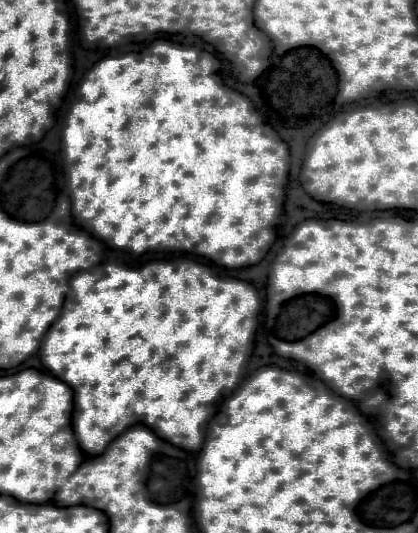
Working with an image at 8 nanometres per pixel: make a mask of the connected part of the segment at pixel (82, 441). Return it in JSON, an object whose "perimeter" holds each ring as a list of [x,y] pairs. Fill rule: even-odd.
{"perimeter":[[[181,256],[175,260],[167,262],[163,260],[147,260],[147,262],[137,262],[135,266],[131,264],[117,264],[117,262],[105,262],[99,264],[97,268],[91,268],[87,272],[79,272],[71,280],[71,290],[69,296],[63,304],[61,316],[51,324],[47,330],[43,344],[41,344],[41,360],[43,366],[57,376],[59,380],[65,380],[75,392],[75,412],[73,412],[73,430],[77,436],[79,446],[89,454],[97,456],[101,454],[107,444],[119,436],[123,430],[131,428],[133,424],[145,424],[153,428],[163,440],[169,440],[171,444],[185,448],[189,452],[195,452],[203,444],[205,436],[205,426],[211,416],[213,404],[217,404],[227,399],[235,390],[242,380],[242,370],[247,363],[252,346],[252,338],[257,327],[257,316],[261,310],[261,300],[253,284],[241,282],[237,278],[223,278],[213,272],[213,268],[197,258]]]}

